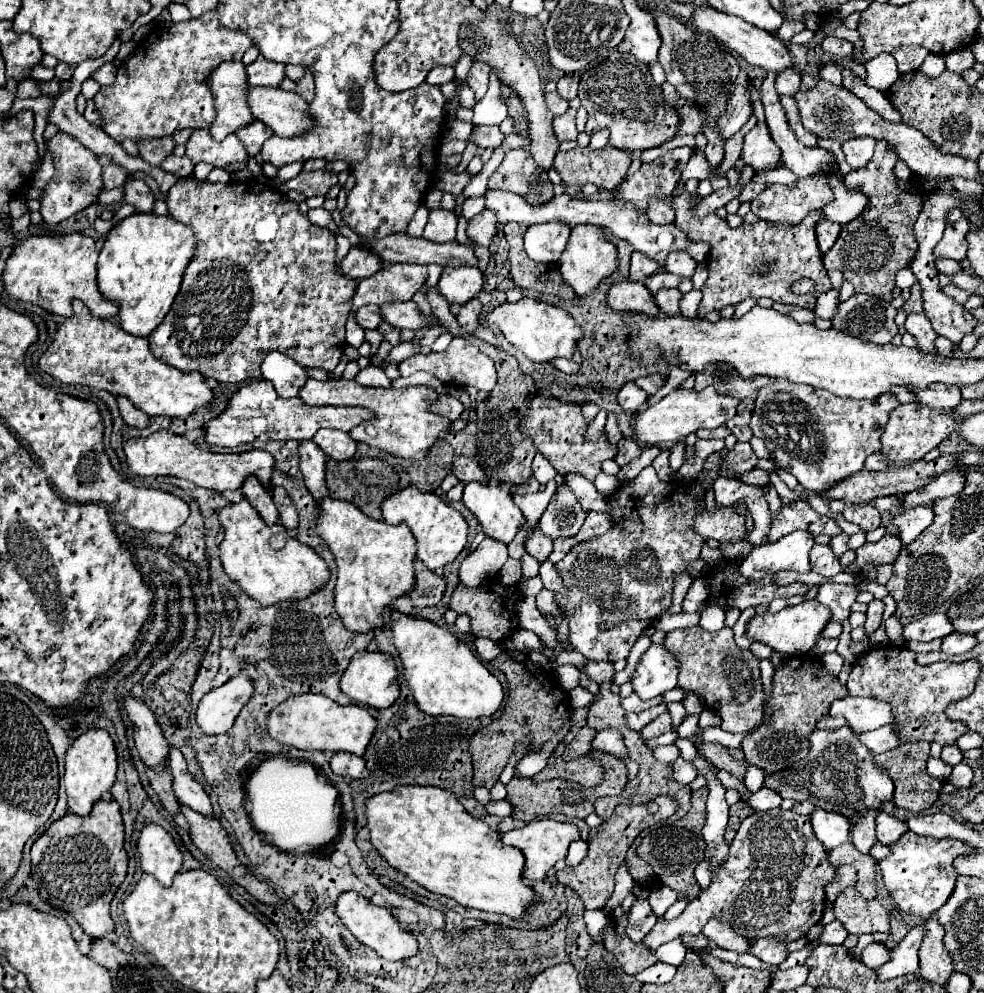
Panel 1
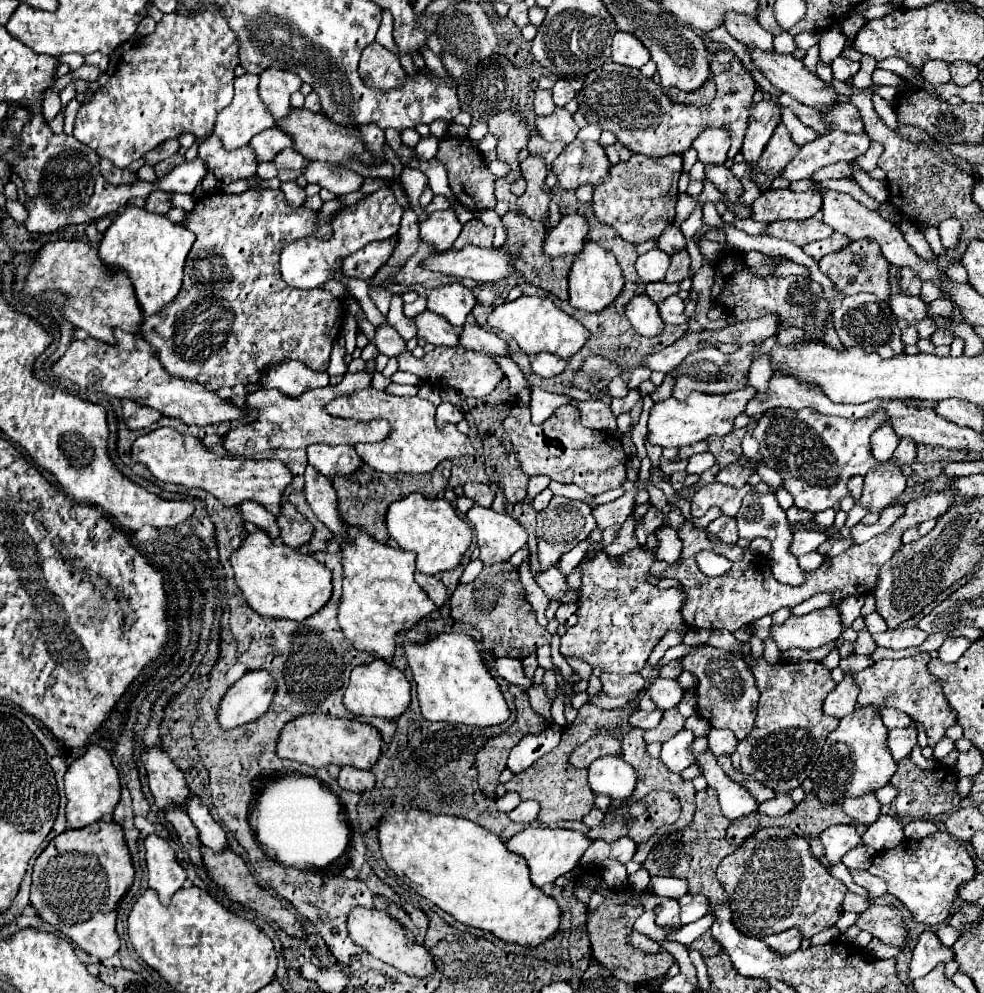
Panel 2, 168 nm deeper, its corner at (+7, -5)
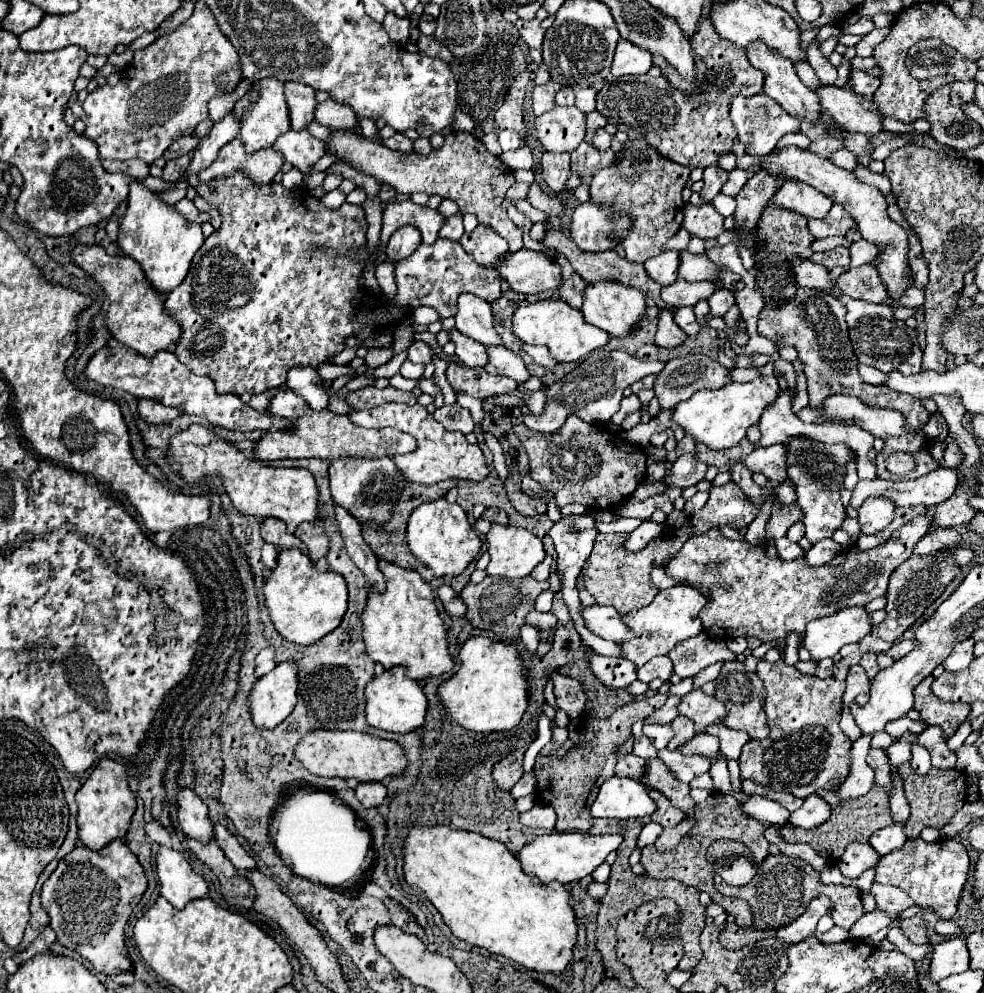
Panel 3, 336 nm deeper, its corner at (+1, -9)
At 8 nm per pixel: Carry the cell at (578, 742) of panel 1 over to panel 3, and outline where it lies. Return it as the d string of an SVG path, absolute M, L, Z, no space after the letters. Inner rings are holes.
M634 753L630 755L618 755L618 763L616 763L616 775L624 775L624 777L632 777L632 779L642 779L646 773L646 761L636 757Z

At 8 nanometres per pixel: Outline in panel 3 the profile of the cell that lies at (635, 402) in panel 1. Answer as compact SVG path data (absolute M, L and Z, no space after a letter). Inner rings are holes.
M630 395L630 397L624 397L622 399L622 405L620 405L620 409L614 413L614 417L612 417L612 421L616 423L616 425L620 425L622 421L624 421L624 417L626 415L630 415L630 413L634 413L634 411L638 411L642 407L642 403L638 401L638 397L636 395Z

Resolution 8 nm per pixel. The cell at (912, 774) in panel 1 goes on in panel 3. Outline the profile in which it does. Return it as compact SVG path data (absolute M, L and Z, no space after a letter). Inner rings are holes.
M902 763L898 767L898 775L904 781L906 799L910 805L910 817L904 823L904 833L908 839L918 839L920 831L924 827L936 827L942 829L950 819L956 815L956 811L964 805L966 795L966 773L960 773L958 769L930 769L926 775L914 773L910 763Z

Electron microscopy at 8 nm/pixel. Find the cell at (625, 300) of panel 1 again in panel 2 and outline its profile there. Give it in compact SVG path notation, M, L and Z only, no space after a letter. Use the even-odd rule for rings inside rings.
M646 295L632 297L626 313L628 313L628 321L632 323L634 331L644 337L654 337L654 335L662 333L662 329L664 329L664 323L658 315L658 305Z

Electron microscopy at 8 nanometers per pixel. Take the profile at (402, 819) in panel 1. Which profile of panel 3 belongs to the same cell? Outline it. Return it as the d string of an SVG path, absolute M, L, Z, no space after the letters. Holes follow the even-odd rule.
M446 825L414 827L404 843L404 875L406 883L440 911L454 937L474 947L488 949L490 953L504 955L510 961L540 973L560 975L572 963L578 925L570 895L560 883L542 885L536 877L524 873L520 861L506 849L504 843L486 839L480 833L450 829Z

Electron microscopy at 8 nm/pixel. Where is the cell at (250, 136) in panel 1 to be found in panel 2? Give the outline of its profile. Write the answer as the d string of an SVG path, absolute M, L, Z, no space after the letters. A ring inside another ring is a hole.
M264 129L264 133L258 133L256 137L252 137L252 143L248 143L254 153L256 153L256 161L272 161L274 155L286 147L292 147L292 139L278 131L278 129Z

